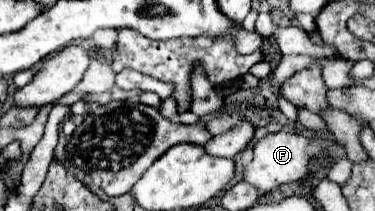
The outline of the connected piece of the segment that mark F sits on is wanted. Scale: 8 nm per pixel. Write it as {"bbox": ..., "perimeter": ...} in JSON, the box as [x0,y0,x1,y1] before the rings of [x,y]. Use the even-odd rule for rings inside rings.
{"bbox":[243,132,309,192],"perimeter":[[[277,132],[277,134],[269,134],[269,136],[261,138],[253,148],[253,152],[255,152],[253,160],[243,166],[243,180],[261,192],[269,192],[281,184],[305,178],[309,172],[307,154],[305,154],[307,144],[309,144],[309,140],[305,136],[291,134],[291,132]]]}

